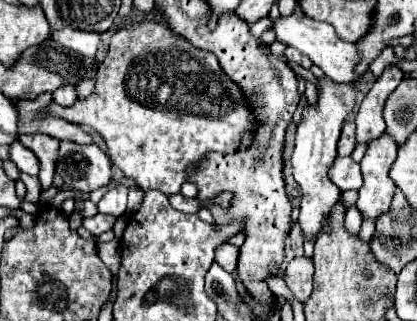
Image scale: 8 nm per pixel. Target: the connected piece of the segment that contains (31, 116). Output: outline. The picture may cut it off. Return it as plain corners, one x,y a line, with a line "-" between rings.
43,93
35,101
19,101
17,115
19,115
19,135
27,133
45,133
59,141
75,141
75,143
93,143
91,135
87,135
79,125
63,121
55,115
45,113
51,105
51,95

